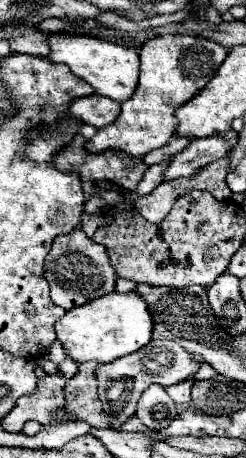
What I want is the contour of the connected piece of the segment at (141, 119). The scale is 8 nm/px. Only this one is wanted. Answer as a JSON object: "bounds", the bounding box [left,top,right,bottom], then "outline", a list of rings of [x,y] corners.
{"bounds":[86,35,226,157],"outline":[[[160,35],[154,39],[148,39],[140,47],[140,81],[136,91],[132,93],[130,99],[120,103],[120,115],[116,117],[114,123],[102,127],[90,141],[86,141],[88,153],[104,153],[104,149],[114,149],[114,151],[124,151],[134,157],[146,155],[148,151],[156,147],[164,147],[168,139],[174,135],[178,121],[174,117],[174,109],[184,105],[188,99],[192,99],[194,93],[198,93],[218,71],[222,61],[226,59],[226,49],[210,39],[204,37],[192,37],[192,35]]]}

